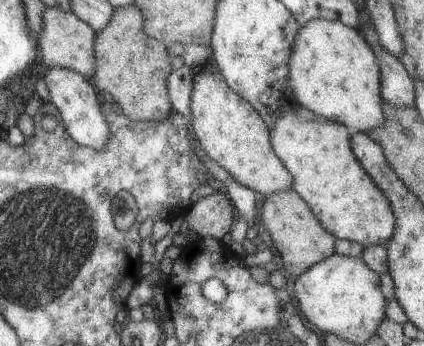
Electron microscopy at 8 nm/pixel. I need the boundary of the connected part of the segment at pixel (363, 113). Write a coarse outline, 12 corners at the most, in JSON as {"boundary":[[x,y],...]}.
{"boundary":[[321,18],[291,44],[292,98],[358,133],[383,124],[357,29]]}

